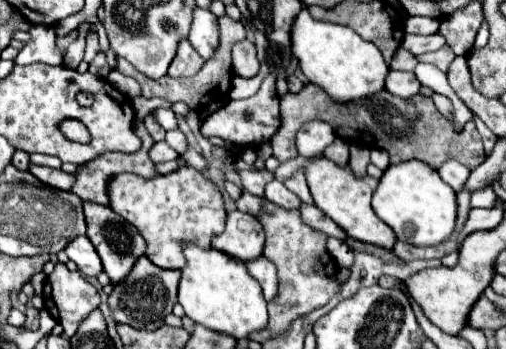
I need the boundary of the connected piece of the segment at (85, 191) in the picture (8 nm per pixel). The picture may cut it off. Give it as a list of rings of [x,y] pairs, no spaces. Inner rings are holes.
[[[142,121],[134,122],[135,133],[140,136],[144,147],[138,151],[138,153],[104,153],[100,157],[96,157],[94,161],[88,161],[84,163],[78,173],[76,173],[76,183],[72,187],[72,193],[76,193],[78,197],[82,197],[82,201],[92,201],[92,203],[102,203],[102,205],[108,205],[108,197],[106,197],[106,183],[110,177],[118,175],[118,173],[138,173],[138,175],[144,175],[146,179],[152,179],[158,175],[152,159],[148,157],[148,149],[152,147],[152,137],[146,133],[146,128]]]

